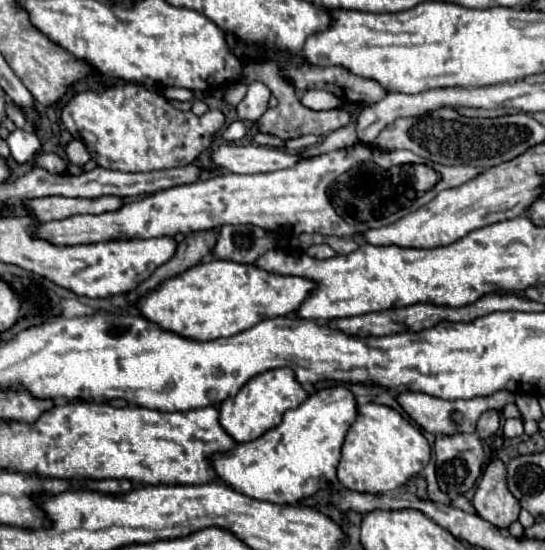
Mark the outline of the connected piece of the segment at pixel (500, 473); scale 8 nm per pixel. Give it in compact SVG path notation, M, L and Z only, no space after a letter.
M494 452L476 486L472 504L478 516L494 526L508 528L510 522L518 520L520 502L510 494L510 488L506 486L506 464Z

